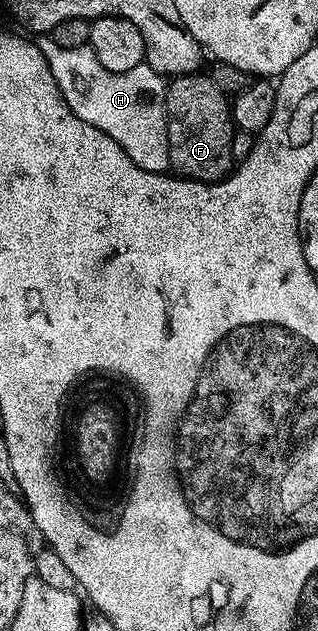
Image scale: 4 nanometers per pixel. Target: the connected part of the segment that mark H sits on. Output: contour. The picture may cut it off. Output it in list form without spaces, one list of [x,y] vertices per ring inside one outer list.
[[[49,36],[38,37],[36,44],[51,68],[51,76],[55,76],[55,84],[59,84],[63,100],[79,120],[111,136],[139,168],[150,170],[152,174],[170,169],[165,111],[167,82],[162,74],[144,64],[127,72],[107,72],[107,68],[99,64],[99,56],[95,56],[87,44],[63,48]]]

